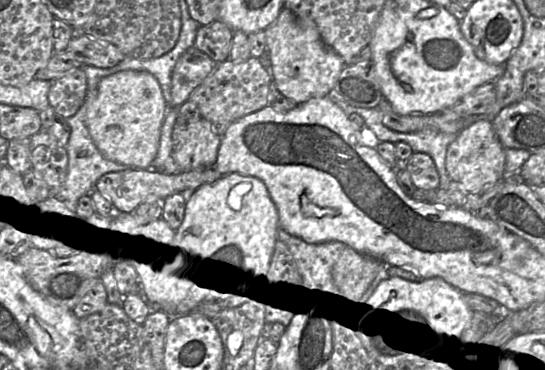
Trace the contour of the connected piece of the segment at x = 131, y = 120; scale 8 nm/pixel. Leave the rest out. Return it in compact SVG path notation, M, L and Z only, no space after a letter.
M123 70L102 78L97 88L87 90L86 125L100 153L107 159L137 169L150 169L155 159L167 103L158 80L148 71Z

